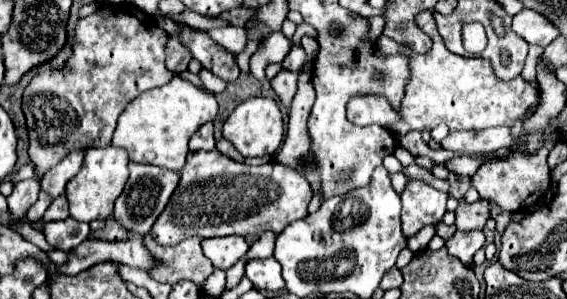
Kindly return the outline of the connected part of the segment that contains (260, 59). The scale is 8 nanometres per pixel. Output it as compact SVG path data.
M274 32L266 38L264 46L256 50L256 54L252 56L250 60L250 70L252 70L252 76L256 80L264 80L266 74L264 74L264 68L268 62L282 62L284 56L290 52L290 40L284 38L282 32Z

